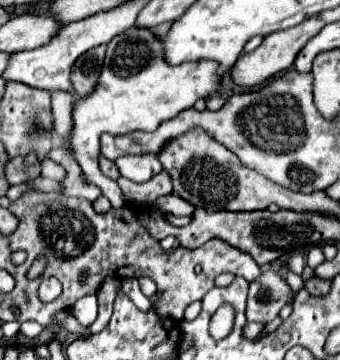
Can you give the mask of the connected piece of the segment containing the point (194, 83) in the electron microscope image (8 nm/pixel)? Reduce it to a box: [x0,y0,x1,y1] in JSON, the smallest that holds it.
[67,25,221,209]

